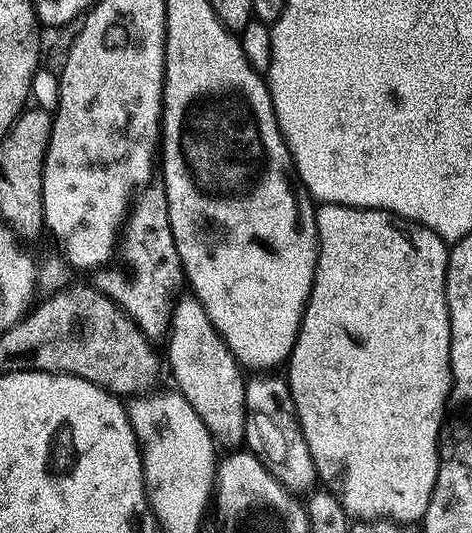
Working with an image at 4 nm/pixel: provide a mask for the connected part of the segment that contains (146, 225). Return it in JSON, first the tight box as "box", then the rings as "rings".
{"box":[92,186,184,338],"rings":[[[146,186],[137,193],[120,244],[122,247],[120,256],[126,259],[130,272],[98,270],[93,273],[92,284],[109,300],[113,300],[138,325],[138,329],[145,336],[157,338],[169,327],[172,311],[170,295],[173,294],[174,287],[178,283],[181,285],[184,280],[182,259],[176,250],[176,242],[168,218],[165,188]]]}

